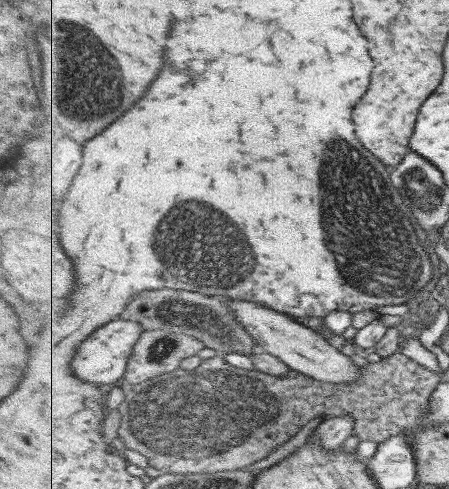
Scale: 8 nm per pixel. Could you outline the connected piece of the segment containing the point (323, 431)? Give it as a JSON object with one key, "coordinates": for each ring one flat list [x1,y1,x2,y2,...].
{"coordinates":[[349,414,335,416,335,418,321,422,311,436,313,439,319,440,323,448,327,448,329,452,335,452,341,448,341,444,349,436,352,436,354,427,353,416,349,416]]}

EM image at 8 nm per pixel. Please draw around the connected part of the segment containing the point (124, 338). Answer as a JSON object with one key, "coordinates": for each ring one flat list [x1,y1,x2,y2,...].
{"coordinates":[[121,318,115,319,103,327,99,327,99,330,93,332,93,334,79,346,79,350,77,350,77,354,75,354,72,368,74,368,76,376,84,382,114,386,121,378,124,379,128,371,133,350,135,350,137,342,139,342,141,334,145,331,146,328,143,323]]}

